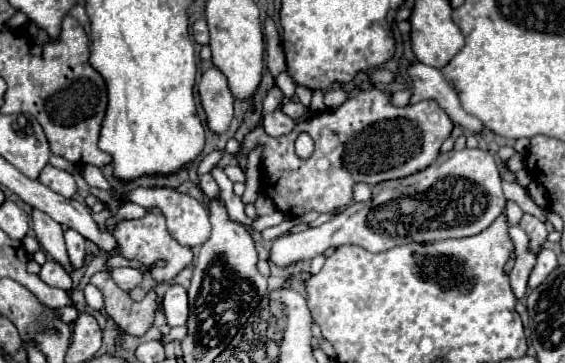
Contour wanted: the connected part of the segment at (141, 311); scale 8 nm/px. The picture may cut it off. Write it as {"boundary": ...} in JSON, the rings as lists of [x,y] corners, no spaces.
{"boundary":[[[99,272],[91,278],[91,284],[103,292],[107,314],[129,334],[143,336],[145,330],[153,324],[155,310],[159,302],[155,292],[149,292],[141,302],[133,302],[127,292],[123,292],[111,278],[109,272]]]}

